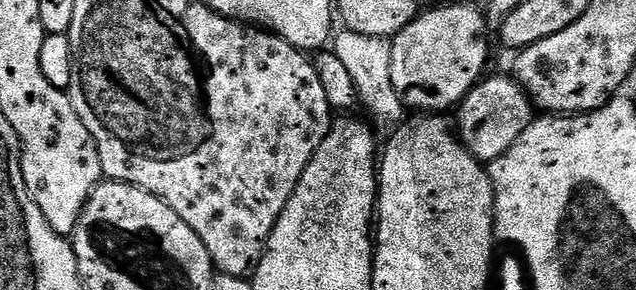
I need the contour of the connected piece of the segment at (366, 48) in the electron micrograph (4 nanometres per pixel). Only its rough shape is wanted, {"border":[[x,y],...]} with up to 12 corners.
{"border":[[340,30],[332,52],[361,106],[396,127],[406,108],[392,87],[387,37]]}

